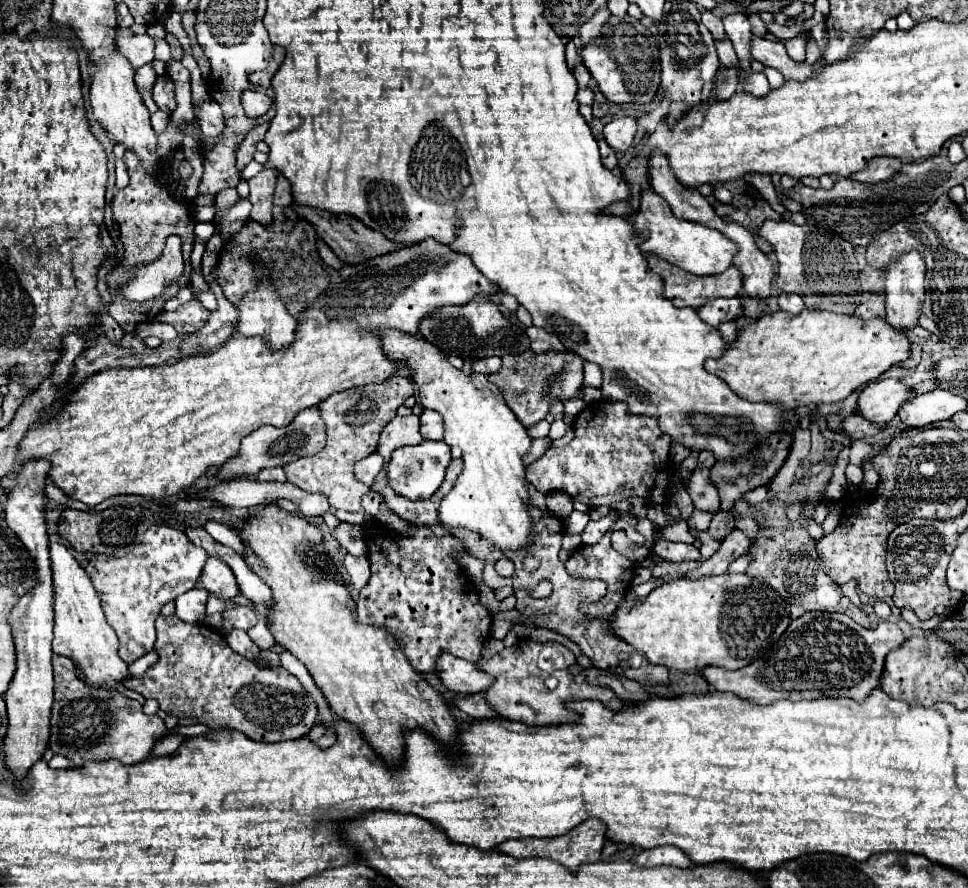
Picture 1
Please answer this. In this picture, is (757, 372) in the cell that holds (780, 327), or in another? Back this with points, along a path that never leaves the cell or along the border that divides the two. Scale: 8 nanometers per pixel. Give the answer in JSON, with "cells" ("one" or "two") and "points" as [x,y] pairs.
{"cells":"one","points":[[773,351]]}

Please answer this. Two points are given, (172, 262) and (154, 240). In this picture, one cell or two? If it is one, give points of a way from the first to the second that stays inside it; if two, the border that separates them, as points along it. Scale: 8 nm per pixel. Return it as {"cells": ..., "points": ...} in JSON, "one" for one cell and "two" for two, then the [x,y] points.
{"cells":"two","points":[[130,281],[134,278],[138,265],[157,261],[165,249],[167,238],[172,235],[179,235],[182,240],[184,270],[177,281]]}

